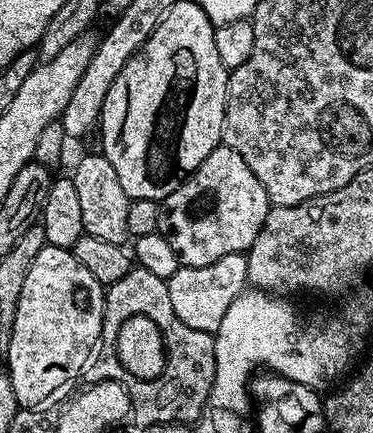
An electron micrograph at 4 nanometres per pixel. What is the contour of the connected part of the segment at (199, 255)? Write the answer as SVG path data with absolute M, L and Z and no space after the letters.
M223 146L214 149L162 204L168 211L168 241L186 268L218 262L226 254L247 253L266 222L269 207L262 182L254 178L242 154Z

